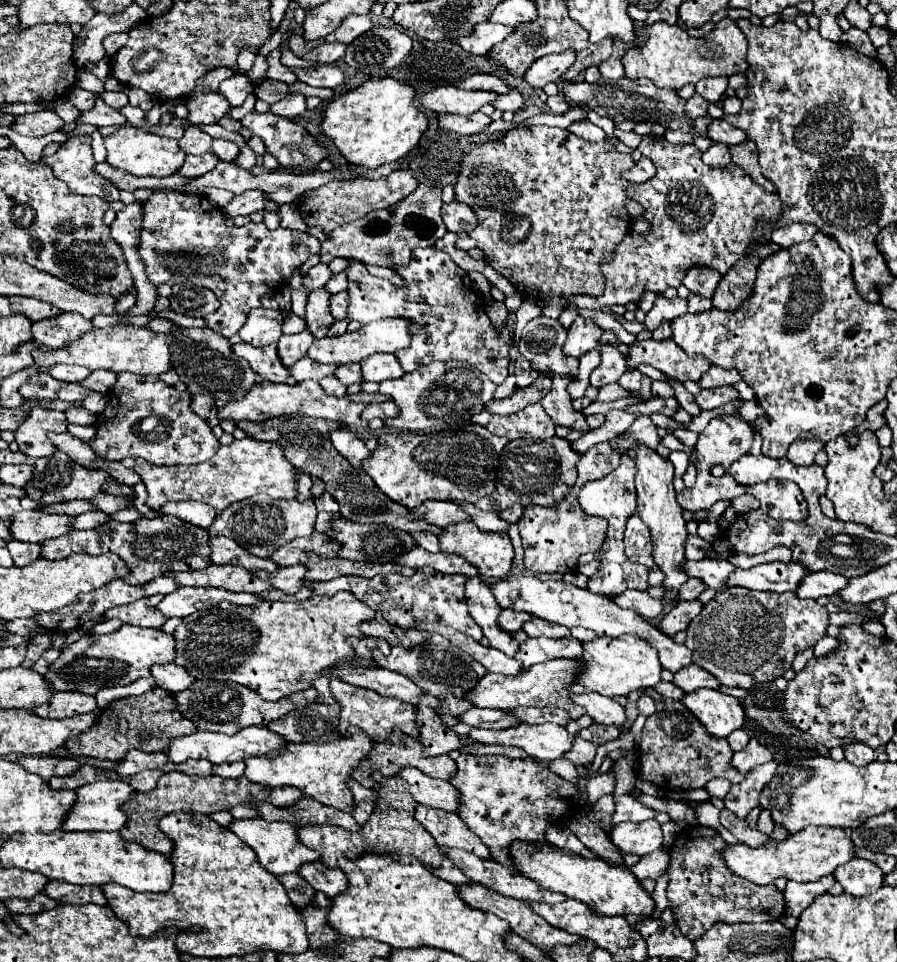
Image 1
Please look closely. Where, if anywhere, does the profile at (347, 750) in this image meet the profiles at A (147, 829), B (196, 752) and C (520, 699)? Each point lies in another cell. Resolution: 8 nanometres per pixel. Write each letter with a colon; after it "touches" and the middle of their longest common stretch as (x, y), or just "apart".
A: touches (274, 787)
B: touches (265, 753)
C: apart

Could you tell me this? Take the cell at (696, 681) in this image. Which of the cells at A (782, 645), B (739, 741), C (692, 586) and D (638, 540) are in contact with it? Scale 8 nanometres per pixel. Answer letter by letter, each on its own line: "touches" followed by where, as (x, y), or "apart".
A: touches (707, 671)
B: apart
C: apart
D: apart

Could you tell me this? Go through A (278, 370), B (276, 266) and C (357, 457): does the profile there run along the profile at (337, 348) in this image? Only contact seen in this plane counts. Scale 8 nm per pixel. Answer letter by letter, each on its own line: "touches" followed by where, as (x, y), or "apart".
A: apart
B: apart
C: apart

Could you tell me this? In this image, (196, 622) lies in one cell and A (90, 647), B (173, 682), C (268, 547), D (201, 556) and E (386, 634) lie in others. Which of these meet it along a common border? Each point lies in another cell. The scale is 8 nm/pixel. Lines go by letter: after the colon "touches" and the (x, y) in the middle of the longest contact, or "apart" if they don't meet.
A: touches (174, 647)
B: touches (185, 669)
C: apart
D: apart
E: touches (364, 621)

